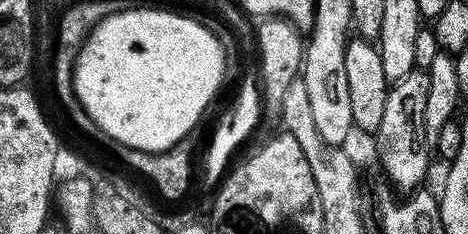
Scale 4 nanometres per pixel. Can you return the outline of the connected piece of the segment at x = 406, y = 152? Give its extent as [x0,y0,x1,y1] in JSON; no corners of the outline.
[374,70,430,193]

